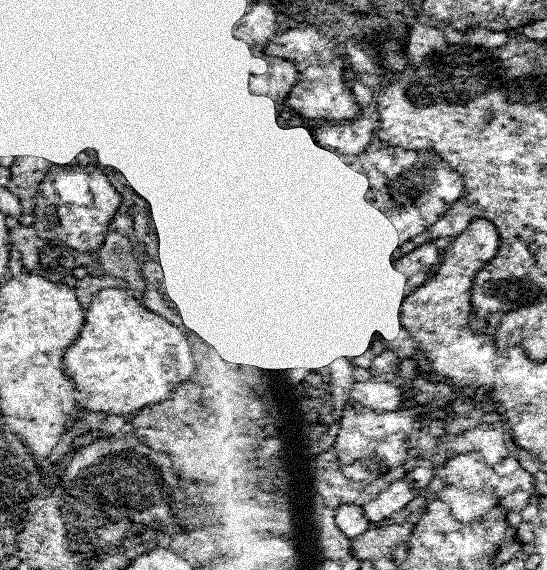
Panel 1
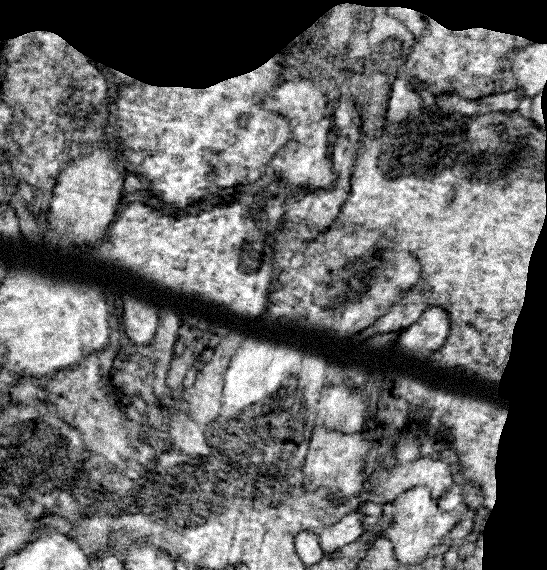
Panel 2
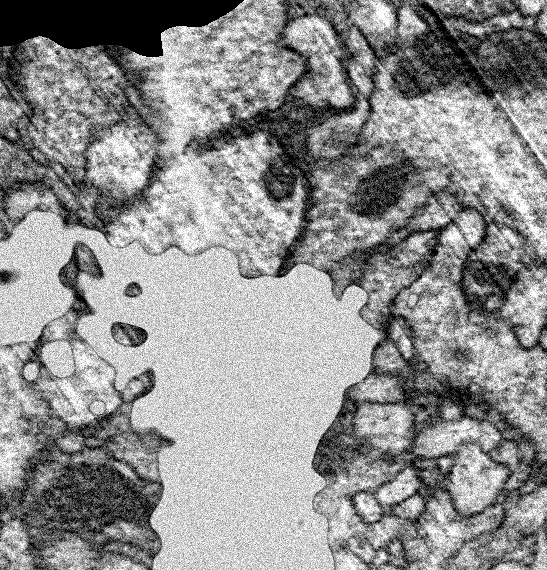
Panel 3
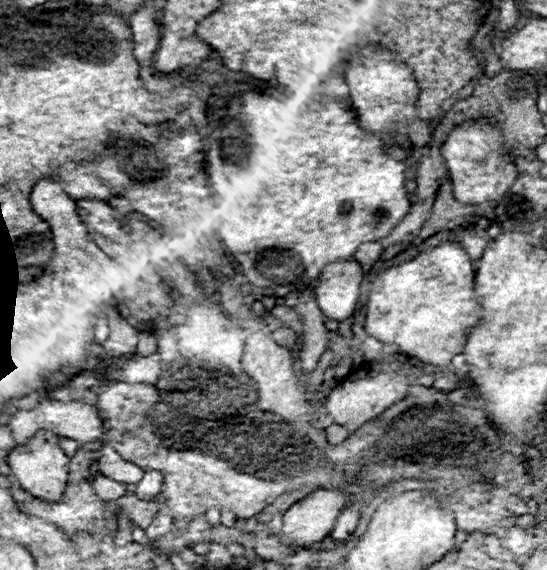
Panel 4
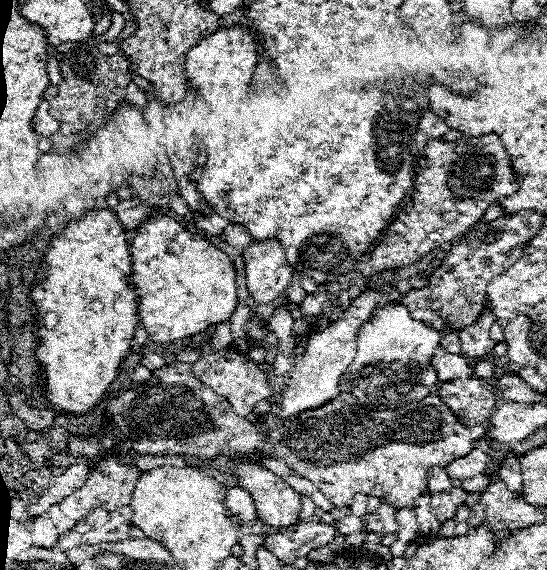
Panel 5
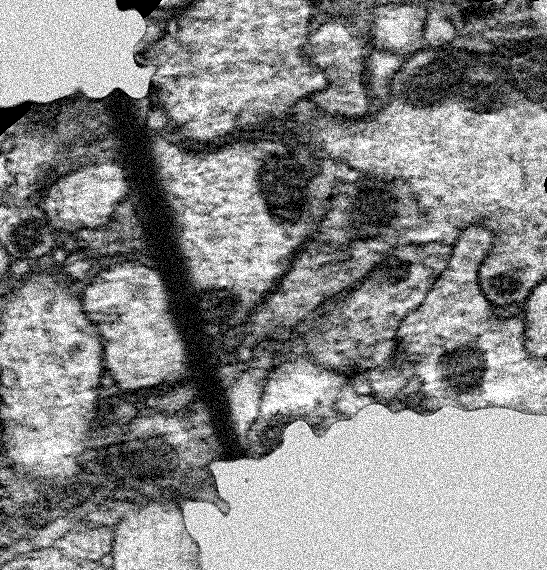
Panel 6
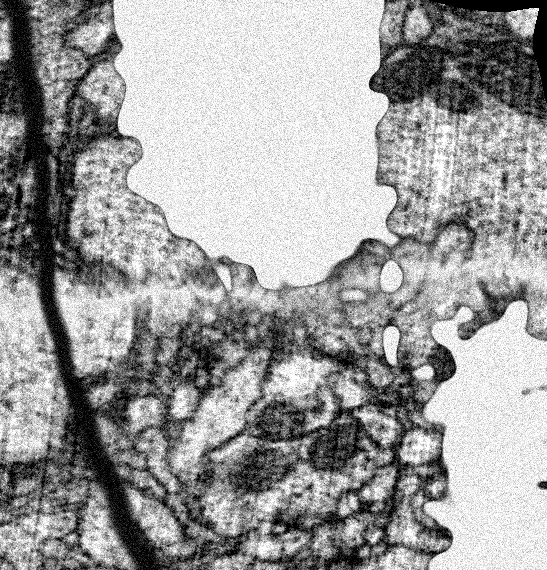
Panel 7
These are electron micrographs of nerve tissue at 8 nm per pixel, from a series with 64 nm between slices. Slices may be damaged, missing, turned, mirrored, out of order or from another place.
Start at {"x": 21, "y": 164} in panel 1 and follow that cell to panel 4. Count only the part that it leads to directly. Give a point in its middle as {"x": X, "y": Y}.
{"x": 507, "y": 101}

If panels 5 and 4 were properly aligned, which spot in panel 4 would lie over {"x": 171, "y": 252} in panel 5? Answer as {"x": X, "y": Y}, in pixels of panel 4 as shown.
{"x": 432, "y": 275}

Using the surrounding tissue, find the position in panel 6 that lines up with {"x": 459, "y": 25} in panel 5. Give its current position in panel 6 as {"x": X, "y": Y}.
{"x": 367, "y": 57}

